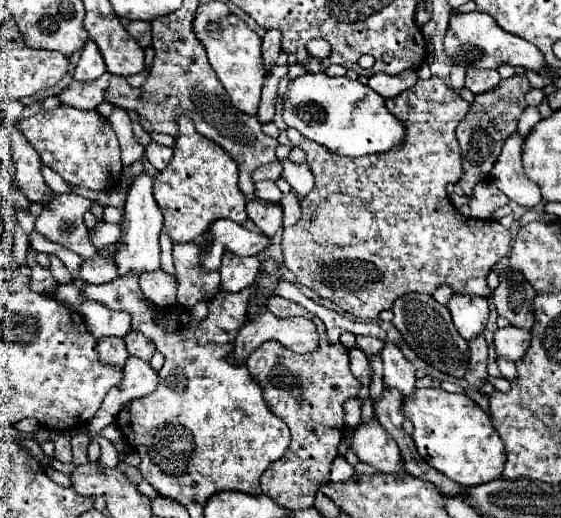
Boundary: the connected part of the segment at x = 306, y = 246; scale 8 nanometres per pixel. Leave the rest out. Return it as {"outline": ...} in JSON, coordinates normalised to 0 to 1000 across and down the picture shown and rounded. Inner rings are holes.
{"outline":[[[768,147],[765,154],[747,151],[733,174],[722,174],[704,193],[690,193],[690,208],[725,243],[722,278],[693,290],[693,297],[608,305],[529,251],[512,251],[519,278],[547,297],[547,320],[558,332],[561,359],[544,386],[537,386],[540,421],[526,436],[504,444],[501,475],[508,514],[529,533],[533,548],[597,583],[611,602],[651,618],[668,618],[679,598],[697,598],[701,583],[718,568],[772,568],[786,548],[800,548],[815,568],[868,575],[875,568],[868,556],[868,525],[907,486],[911,452],[886,425],[822,417],[800,390],[793,367],[797,355],[815,355],[822,347],[825,328],[811,247],[829,228],[836,197],[818,189],[786,151]]]}

